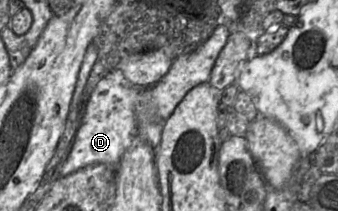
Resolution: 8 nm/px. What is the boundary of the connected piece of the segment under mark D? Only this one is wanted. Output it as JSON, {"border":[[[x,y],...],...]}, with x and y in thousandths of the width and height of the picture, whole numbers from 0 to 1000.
{"border":[[[672,114],[648,118],[592,223],[524,270],[494,351],[441,417],[393,408],[349,327],[322,341],[266,450],[178,829],[198,834],[281,773],[346,787],[405,645],[462,711],[476,678],[485,578],[562,427],[615,389],[630,313],[680,166]]]}

